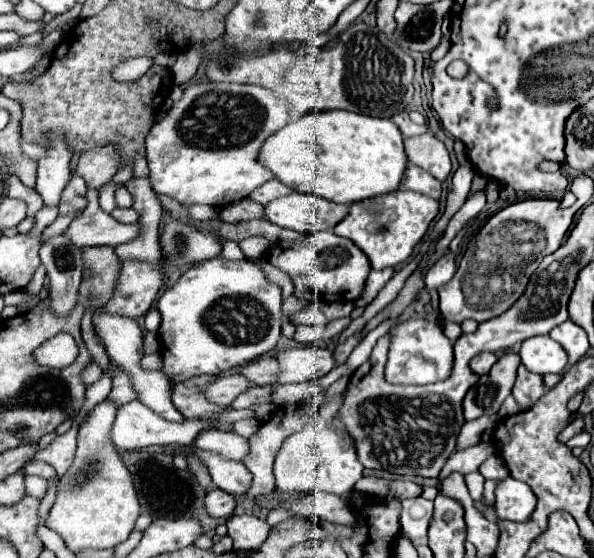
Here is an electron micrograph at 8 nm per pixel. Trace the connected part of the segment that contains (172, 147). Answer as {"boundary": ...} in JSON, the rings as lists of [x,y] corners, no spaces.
{"boundary":[[[197,83],[189,85],[183,99],[165,119],[149,131],[147,165],[153,189],[179,203],[205,203],[225,207],[249,197],[253,189],[269,181],[273,173],[259,161],[259,151],[269,135],[291,119],[287,101],[257,85]]]}

